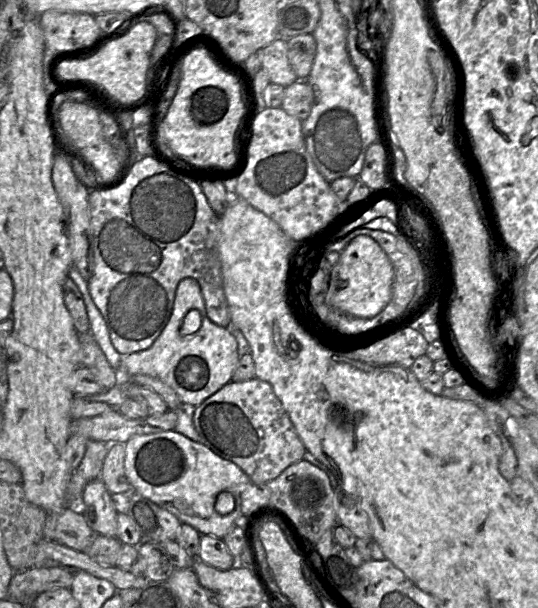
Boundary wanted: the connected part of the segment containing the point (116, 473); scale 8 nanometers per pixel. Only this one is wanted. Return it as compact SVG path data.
M111 443L100 473L100 479L111 494L130 494L132 491L125 475L124 460L125 443Z

